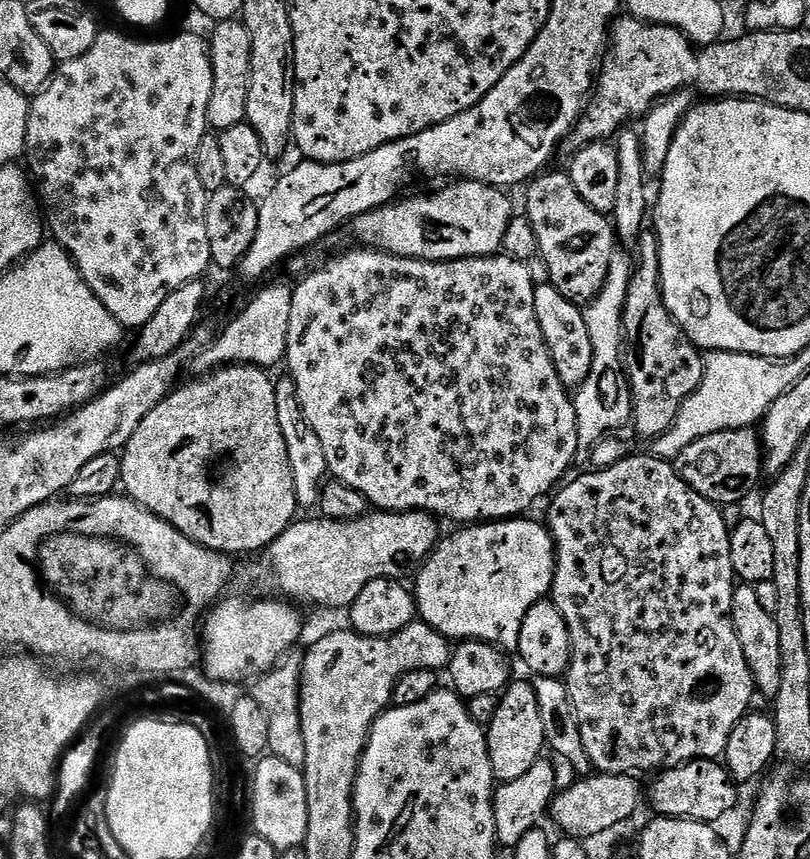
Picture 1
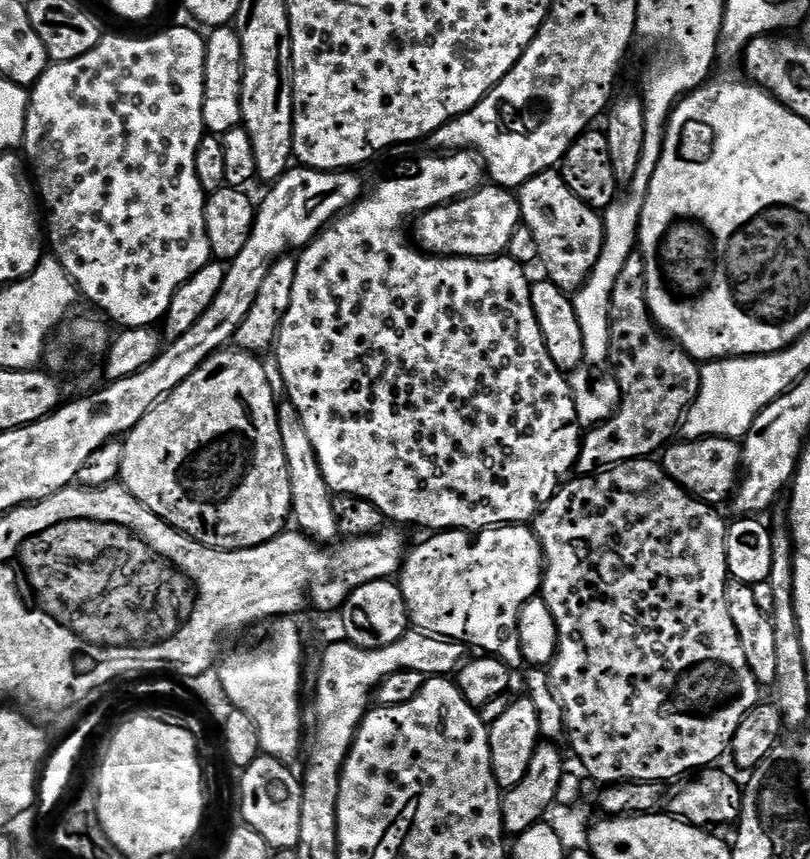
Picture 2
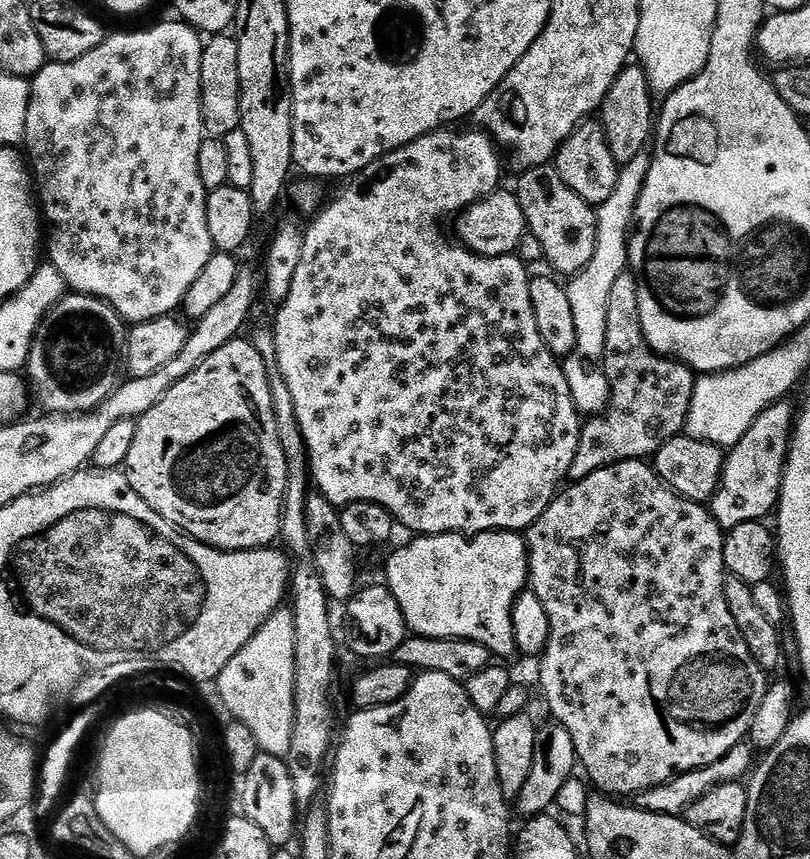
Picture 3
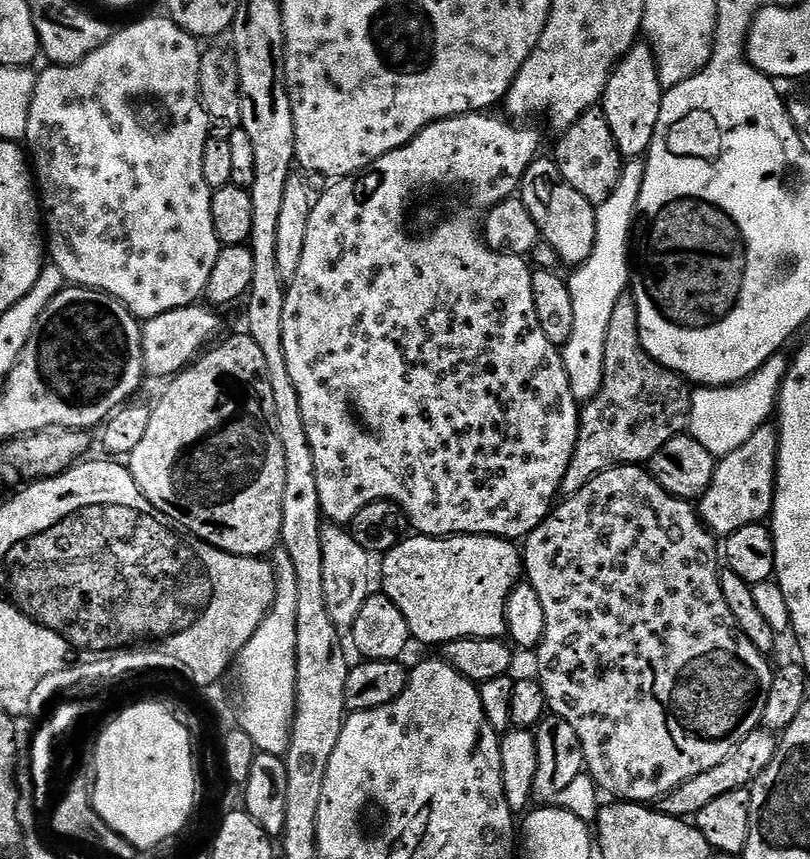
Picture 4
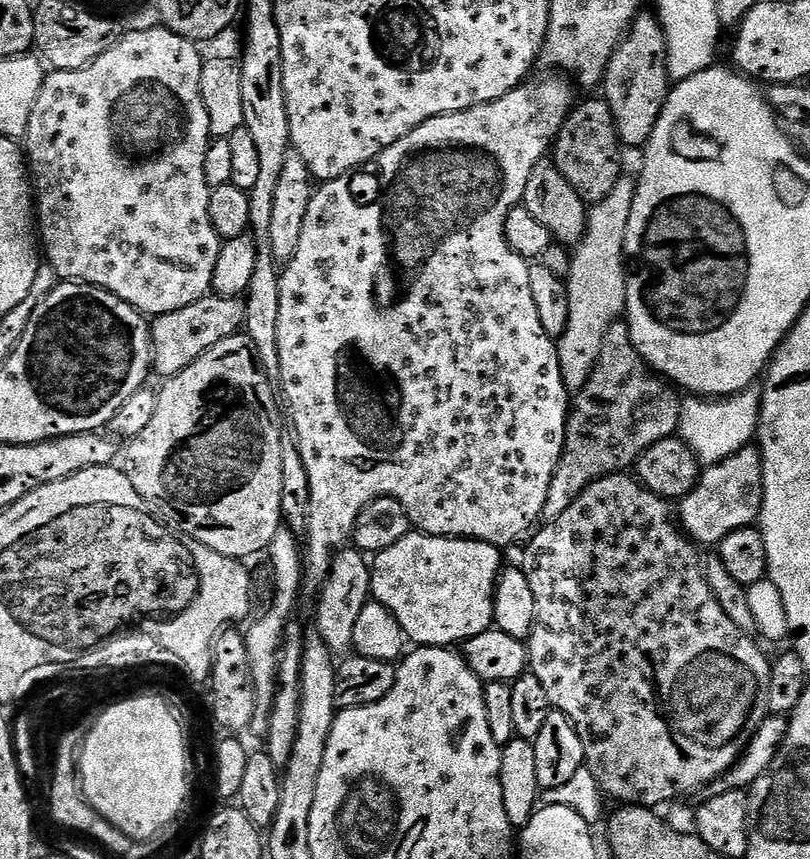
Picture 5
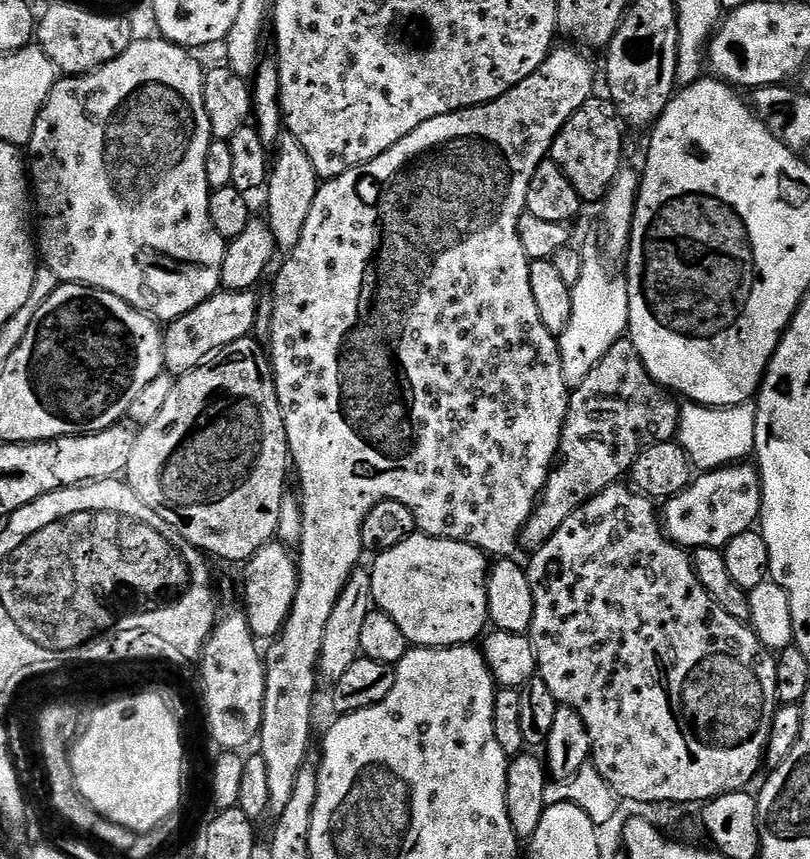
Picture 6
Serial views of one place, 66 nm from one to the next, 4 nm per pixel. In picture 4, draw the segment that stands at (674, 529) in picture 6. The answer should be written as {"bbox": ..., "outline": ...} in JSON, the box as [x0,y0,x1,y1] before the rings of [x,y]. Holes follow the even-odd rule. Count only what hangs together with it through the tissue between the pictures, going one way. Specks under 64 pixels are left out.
{"bbox":[698,426,780,538],"outline":[[[765,426],[754,430],[742,446],[725,451],[719,457],[714,478],[706,490],[706,494],[698,501],[700,521],[708,527],[708,531],[717,538],[727,538],[734,534],[734,530],[742,530],[742,526],[765,523],[772,515],[772,503],[776,497],[776,462],[778,460],[778,446],[780,437],[777,429],[772,426]]]}

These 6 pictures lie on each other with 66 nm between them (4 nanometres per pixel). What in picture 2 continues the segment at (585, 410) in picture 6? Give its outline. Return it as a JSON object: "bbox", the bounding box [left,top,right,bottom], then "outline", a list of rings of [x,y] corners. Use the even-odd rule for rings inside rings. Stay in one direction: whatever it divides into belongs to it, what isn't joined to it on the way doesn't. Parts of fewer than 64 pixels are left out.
{"bbox":[575,258,701,476],"outline":[[[640,258],[629,260],[614,284],[608,362],[620,387],[620,407],[608,420],[583,433],[575,467],[582,476],[595,476],[611,465],[643,460],[659,453],[675,437],[672,436],[675,432],[677,435],[700,389],[701,365],[665,334],[652,317],[646,296],[644,261]]]}

